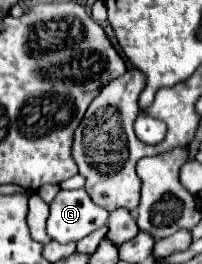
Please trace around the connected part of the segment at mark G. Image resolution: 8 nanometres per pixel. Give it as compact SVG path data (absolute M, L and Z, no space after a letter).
M84 189L60 191L50 203L48 235L58 243L80 241L108 221L108 211L96 207Z

